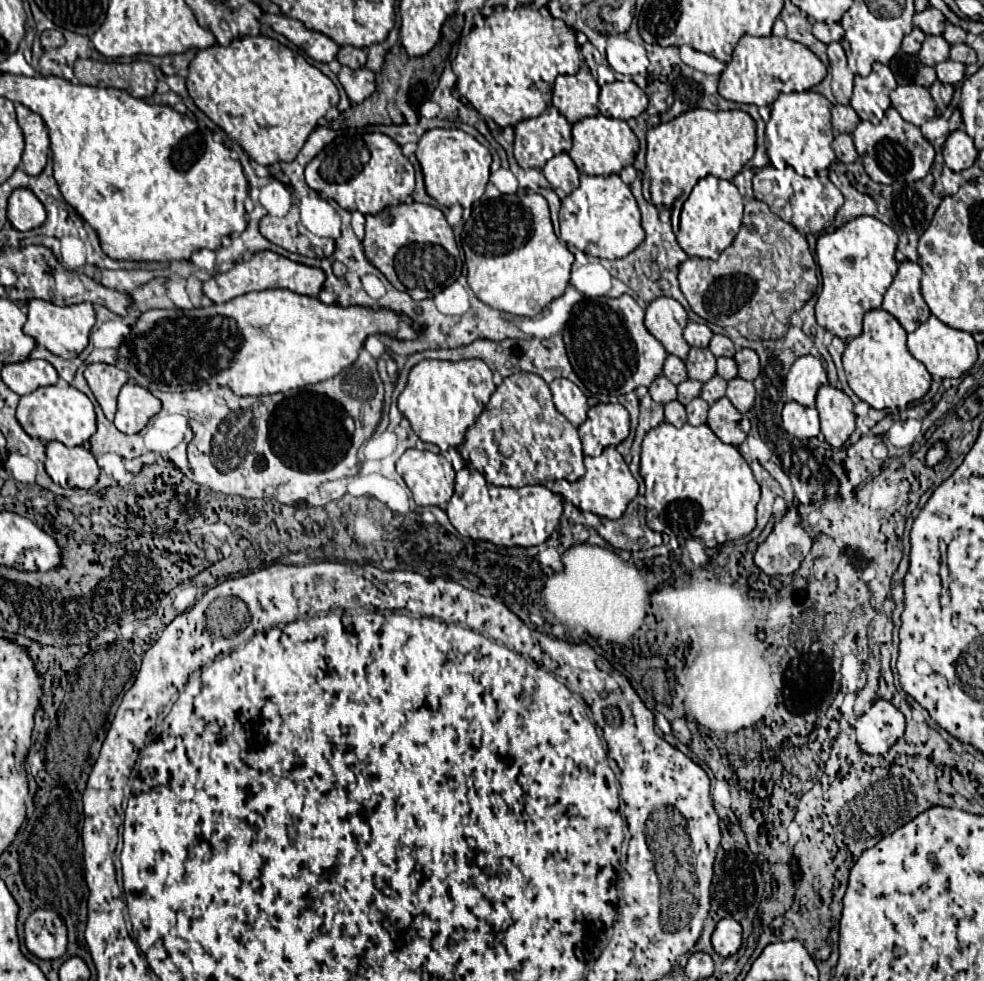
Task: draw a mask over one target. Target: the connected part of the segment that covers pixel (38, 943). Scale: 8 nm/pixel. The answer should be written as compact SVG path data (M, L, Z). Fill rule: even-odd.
M35 910L25 922L25 946L43 960L61 958L67 948L67 928L53 910Z

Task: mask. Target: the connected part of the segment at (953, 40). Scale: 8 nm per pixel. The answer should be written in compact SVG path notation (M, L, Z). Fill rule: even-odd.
M947 24L947 30L945 30L943 38L945 38L949 44L961 44L961 42L965 42L965 38L967 38L967 32L965 32L963 28L959 28L959 26Z

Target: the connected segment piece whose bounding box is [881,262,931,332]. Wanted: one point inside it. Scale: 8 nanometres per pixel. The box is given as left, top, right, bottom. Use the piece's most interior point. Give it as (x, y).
(903, 299)

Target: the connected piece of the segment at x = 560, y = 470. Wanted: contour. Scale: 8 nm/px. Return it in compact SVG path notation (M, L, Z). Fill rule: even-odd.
M519 372L519 374L513 374L503 380L503 384L495 390L489 404L485 406L483 414L467 430L465 442L463 442L463 456L495 486L519 488L523 484L547 482L547 480L555 482L559 478L575 482L585 474L583 450L581 450L581 440L579 440L577 428L563 414L557 412L557 408L551 400L549 386L537 374Z

